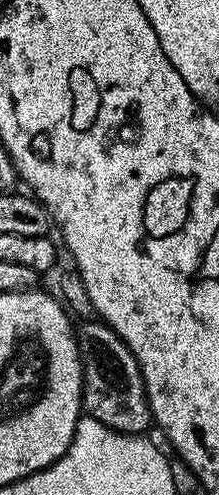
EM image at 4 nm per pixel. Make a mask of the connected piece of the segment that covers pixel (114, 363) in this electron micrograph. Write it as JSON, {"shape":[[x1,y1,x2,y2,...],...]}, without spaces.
{"shape":[[91,318,88,324,78,325,77,339,79,357,83,363,83,412,97,418,97,422,109,426,115,432,125,432,129,436,146,433,146,428,152,427,153,424,151,407,147,401,147,391,139,364,135,360,135,355,127,349,127,343,108,324,95,318]]}

